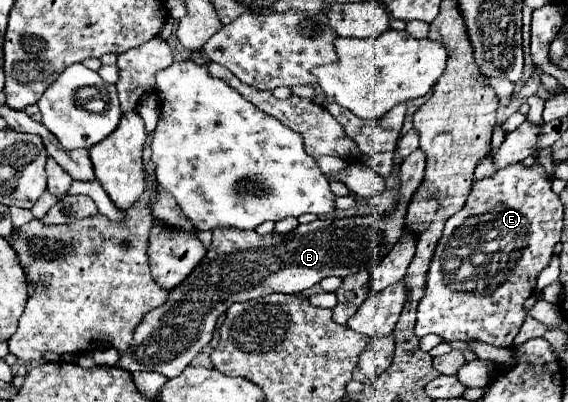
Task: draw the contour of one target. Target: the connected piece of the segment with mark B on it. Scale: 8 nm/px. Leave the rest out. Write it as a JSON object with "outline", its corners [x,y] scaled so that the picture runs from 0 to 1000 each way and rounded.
{"outline":[[[741,371],[710,396],[702,430],[702,515],[681,540],[646,535],[590,550],[558,545],[544,560],[526,560],[502,585],[456,585],[452,575],[414,565],[375,575],[375,604],[361,639],[319,709],[298,724],[298,739],[283,764],[273,764],[255,784],[241,808],[227,883],[217,878],[217,898],[206,908],[224,923],[280,923],[290,938],[319,933],[336,893],[371,848],[386,784],[393,784],[410,754],[456,744],[474,729],[533,729],[579,684],[611,689],[636,669],[657,674],[706,585],[717,505],[745,455],[748,410],[752,391]]]}

